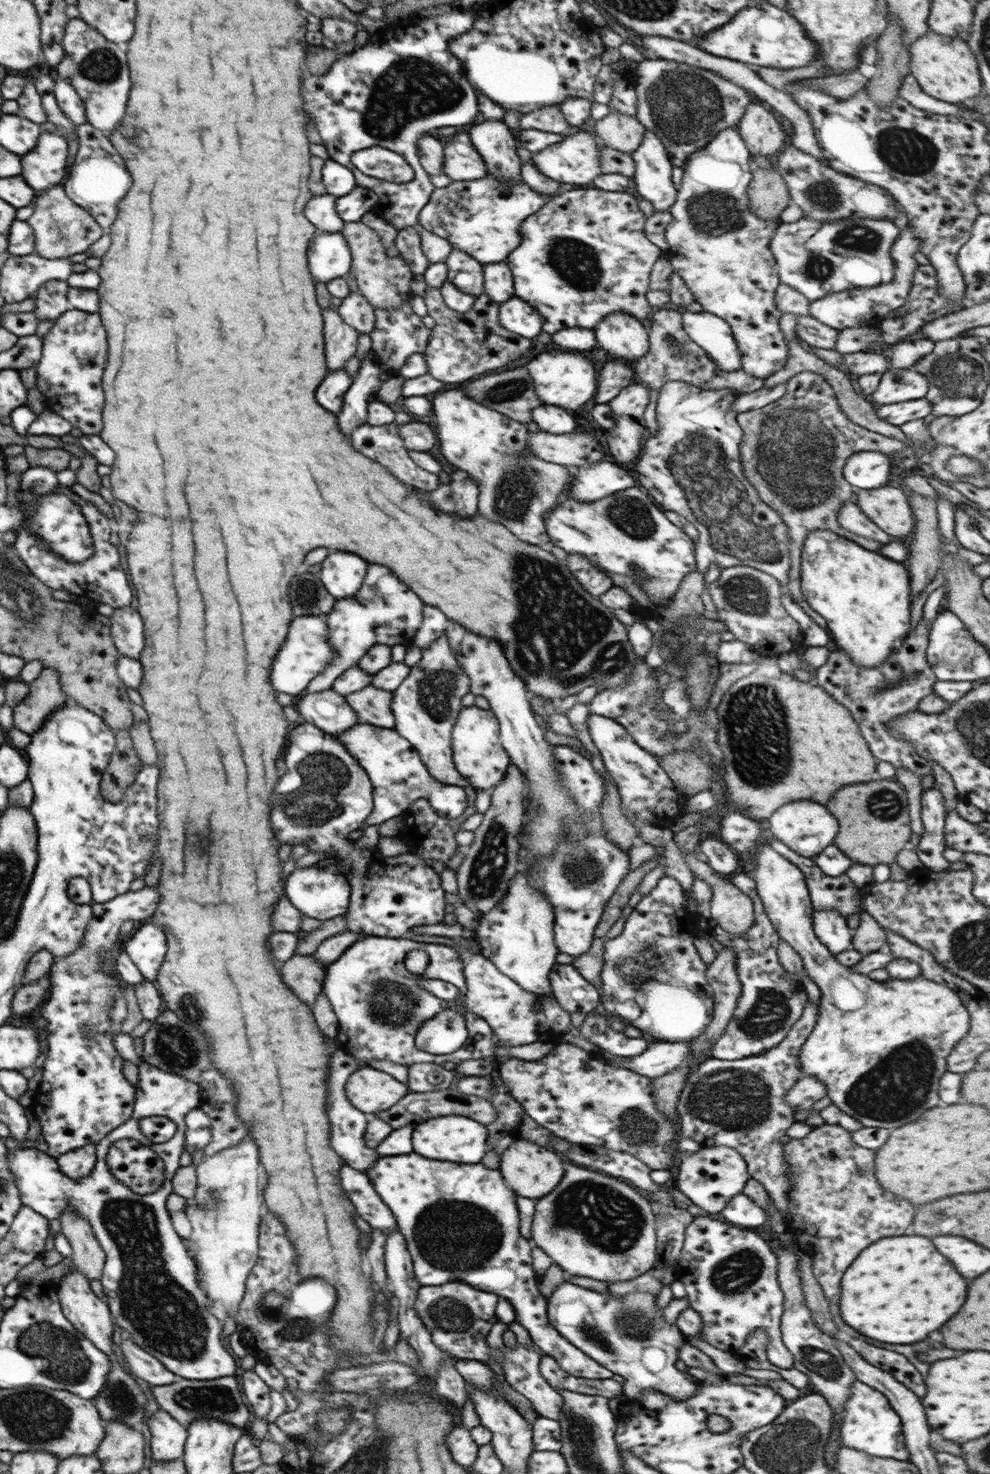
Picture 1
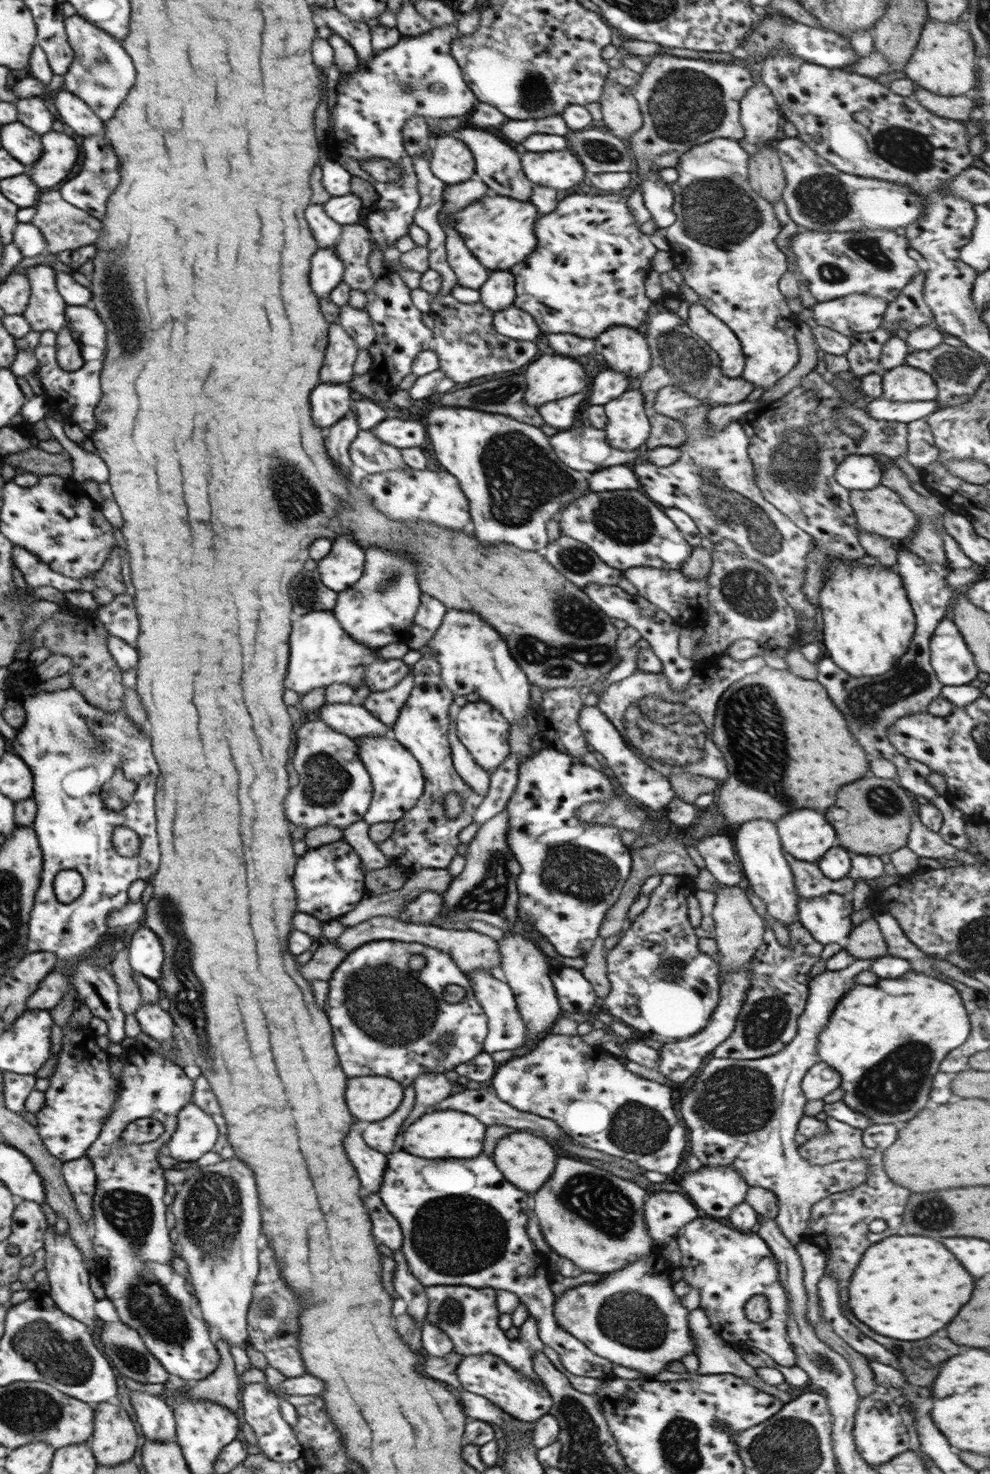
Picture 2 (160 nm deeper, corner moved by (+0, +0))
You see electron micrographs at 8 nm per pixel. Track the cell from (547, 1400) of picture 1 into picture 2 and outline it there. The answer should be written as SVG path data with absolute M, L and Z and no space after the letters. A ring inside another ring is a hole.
M431 1285L424 1287L424 1291L428 1300L426 1319L450 1338L453 1350L460 1358L491 1353L495 1358L507 1363L513 1372L519 1372L523 1378L539 1381L533 1373L533 1356L529 1354L529 1348L516 1340L510 1341L504 1330L499 1328L500 1313L495 1306L495 1291L492 1288Z

